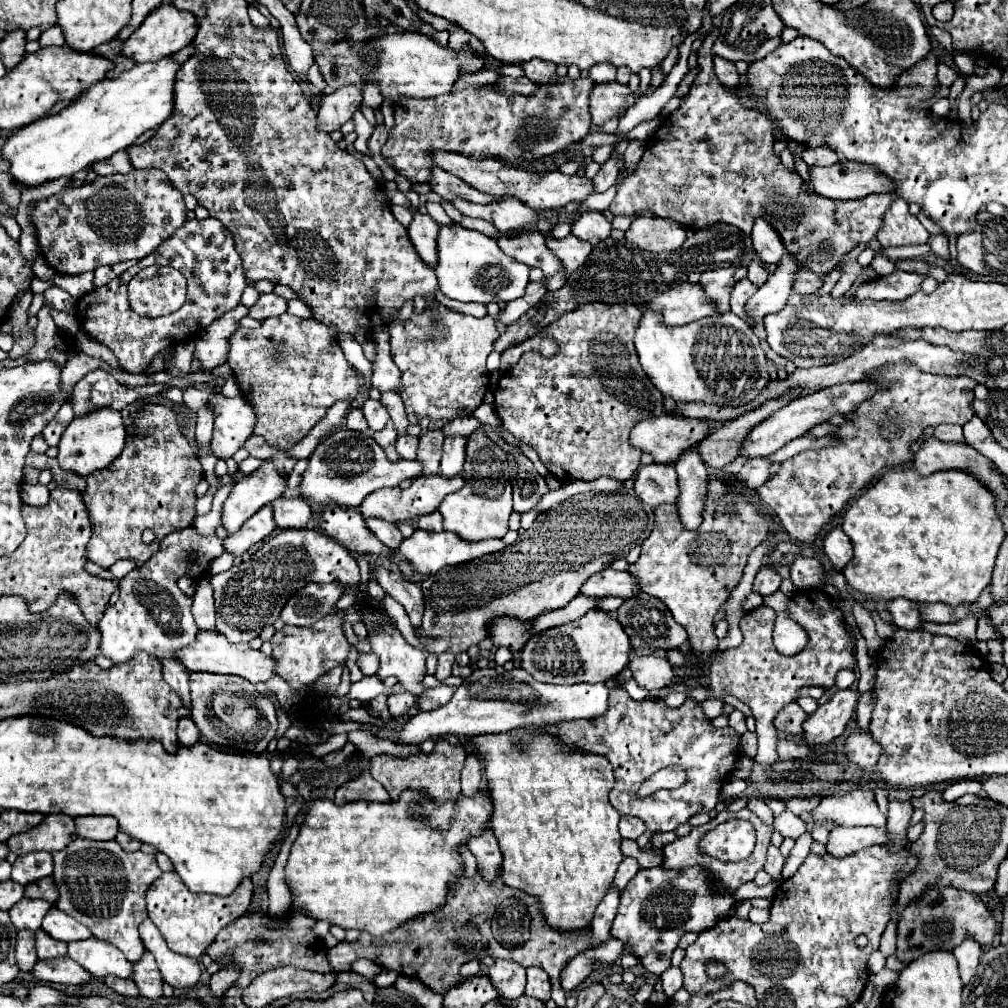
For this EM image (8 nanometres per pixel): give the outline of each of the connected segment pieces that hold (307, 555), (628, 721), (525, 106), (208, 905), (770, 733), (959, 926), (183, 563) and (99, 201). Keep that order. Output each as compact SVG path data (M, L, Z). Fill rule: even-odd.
M282 530L276 536L270 536L262 542L260 550L254 552L254 556L250 556L250 560L242 562L240 566L232 566L226 572L214 574L212 576L212 586L214 586L214 606L216 606L216 630L220 634L226 634L230 638L230 642L250 642L252 638L256 638L264 626L270 626L278 620L282 606L286 604L286 600L290 598L290 594L294 594L294 590L300 590L302 586L316 582L316 584L330 584L330 582L338 582L342 586L342 594L348 588L356 588L358 598L356 598L356 608L372 608L376 614L378 622L388 620L386 610L382 608L382 604L374 598L368 596L368 592L360 590L360 568L354 560L354 556L336 540L316 532L316 530Z
M612 688L610 690L610 700L608 700L608 710L602 716L594 718L580 718L580 720L568 720L568 722L558 722L558 724L548 724L542 726L544 734L550 734L558 738L562 744L570 746L572 750L580 750L584 754L600 754L608 758L608 762L614 768L614 778L616 784L610 790L610 804L618 810L618 814L628 814L640 818L650 832L674 832L680 824L686 824L692 816L700 812L710 812L718 800L720 800L720 790L724 782L730 776L730 770L734 762L740 756L740 734L732 730L730 726L726 728L714 728L710 726L710 720L702 714L698 702L688 700L680 708L668 708L664 700L632 700L626 690L622 688ZM670 764L680 764L684 766L688 774L686 786L680 786L676 790L656 790L654 794L646 798L638 798L636 792L642 786L644 780L648 780L654 772L658 772L662 766Z
M564 76L564 78L558 78L554 84L540 84L540 88L536 90L534 96L524 96L524 94L514 94L514 92L508 92L508 90L494 90L494 88L468 88L468 90L458 90L458 92L450 92L450 94L444 94L444 96L438 96L438 98L400 98L396 104L394 104L394 126L388 134L388 140L386 144L382 146L382 156L392 164L392 168L406 176L412 184L424 184L424 182L430 182L432 178L432 168L436 166L434 160L432 160L432 154L436 150L444 150L444 152L456 152L456 154L462 154L462 156L470 156L470 158L476 158L476 160L486 160L486 158L494 158L494 160L500 160L502 164L510 166L510 168L522 168L526 170L528 166L532 166L536 160L544 160L544 158L550 158L558 152L564 152L566 146L574 144L574 142L580 142L592 122L590 122L590 112L588 112L588 98L590 98L590 90L594 88L594 82L592 78L576 78L572 80L570 76Z
M164 872L156 882L152 882L150 892L146 892L148 902L148 918L156 924L156 928L162 932L164 940L168 942L168 948L176 954L200 958L204 950L216 940L216 934L246 914L252 898L252 882L250 878L242 880L242 884L234 890L234 894L222 898L212 894L192 894L184 882L178 878L176 872Z
M809 590L797 591L789 602L789 614L795 622L802 624L810 636L806 648L796 656L784 656L776 652L772 644L772 610L768 606L758 606L746 612L740 620L740 630L744 634L744 642L738 648L728 648L714 656L708 676L708 688L712 690L712 698L724 700L724 694L734 694L740 702L744 702L754 718L756 718L756 733L758 749L754 758L762 766L772 766L778 758L777 731L773 720L790 702L796 702L798 690L804 686L834 686L834 678L842 668L852 670L856 658L852 656L852 638L844 630L842 612L832 608L830 596Z
M946 888L946 890L930 890L926 898L914 902L902 912L902 922L898 924L898 950L896 956L904 962L912 962L926 952L932 950L954 950L960 942L972 938L982 948L990 946L996 936L996 918L988 910L988 906L980 900L978 894Z
M192 526L168 534L162 540L162 548L148 562L134 568L120 580L120 598L104 612L98 624L102 634L100 654L110 658L114 664L122 664L140 650L160 658L162 654L176 654L182 646L194 642L198 626L190 612L192 600L182 594L176 582L182 576L199 579L208 571L210 564L222 556L222 552L222 540L216 534L204 536Z
M162 170L98 176L80 188L62 190L36 204L32 220L44 260L58 274L84 274L104 264L152 254L186 222L186 206Z

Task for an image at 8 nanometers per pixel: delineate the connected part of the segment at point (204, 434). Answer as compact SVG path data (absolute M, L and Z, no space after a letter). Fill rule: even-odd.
M206 406L198 410L198 422L196 422L196 442L200 446L208 446L212 440L212 428L214 428L214 412Z

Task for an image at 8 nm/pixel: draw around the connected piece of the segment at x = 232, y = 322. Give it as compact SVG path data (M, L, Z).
M238 304L234 310L226 312L222 318L214 320L204 332L196 334L194 356L200 362L202 370L210 372L210 370L214 370L226 362L226 356L230 350L228 340L234 334L234 330L238 328L238 322L246 314L248 314L248 308Z

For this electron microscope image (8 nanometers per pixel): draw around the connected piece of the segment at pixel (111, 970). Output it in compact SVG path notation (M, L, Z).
M94 936L88 940L70 942L68 956L90 974L94 974L94 978L104 978L108 974L114 974L118 978L132 976L132 964L124 958L124 954L110 942L98 940Z

